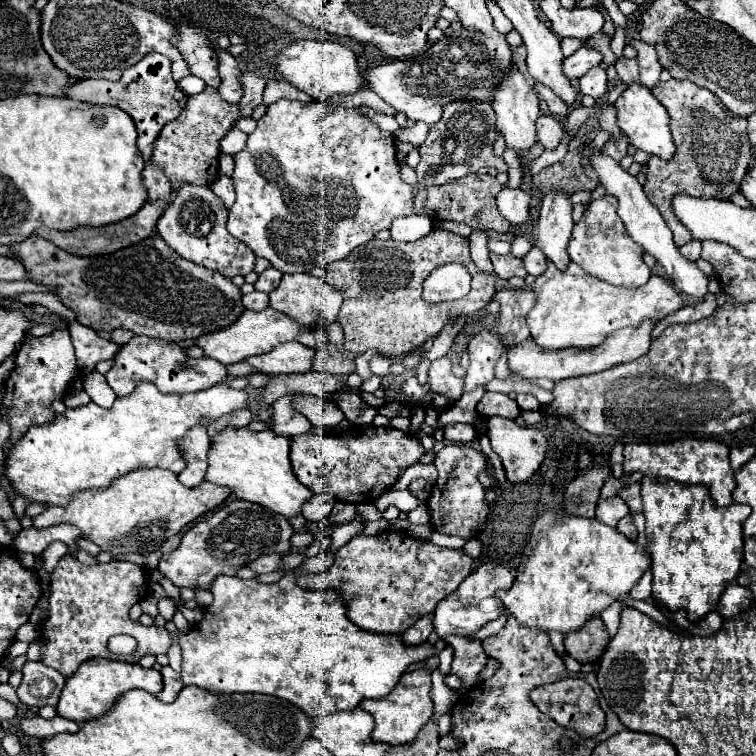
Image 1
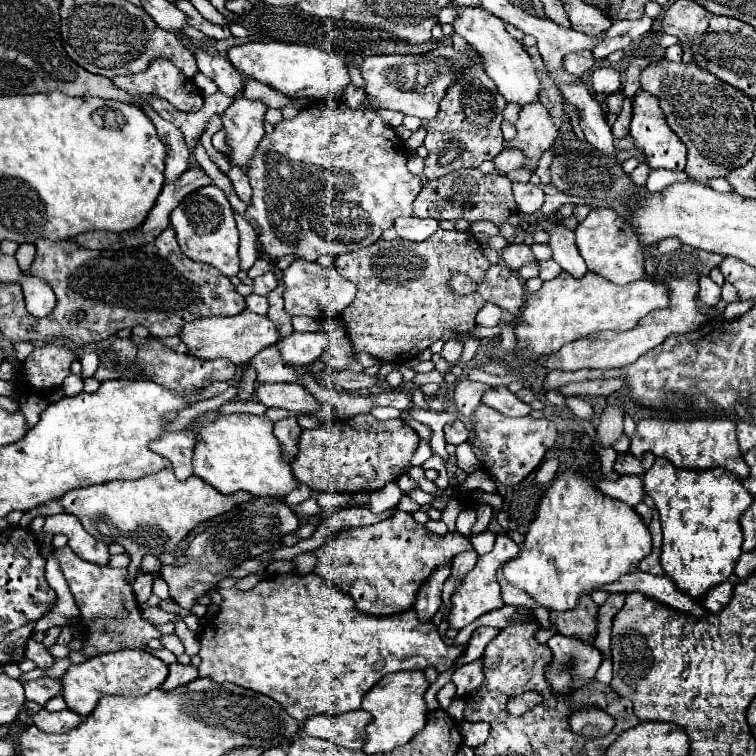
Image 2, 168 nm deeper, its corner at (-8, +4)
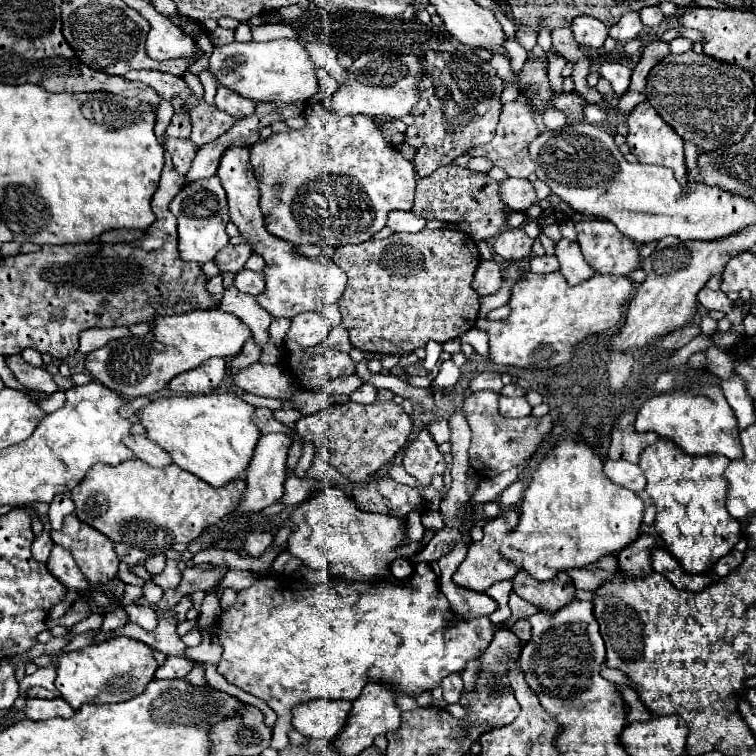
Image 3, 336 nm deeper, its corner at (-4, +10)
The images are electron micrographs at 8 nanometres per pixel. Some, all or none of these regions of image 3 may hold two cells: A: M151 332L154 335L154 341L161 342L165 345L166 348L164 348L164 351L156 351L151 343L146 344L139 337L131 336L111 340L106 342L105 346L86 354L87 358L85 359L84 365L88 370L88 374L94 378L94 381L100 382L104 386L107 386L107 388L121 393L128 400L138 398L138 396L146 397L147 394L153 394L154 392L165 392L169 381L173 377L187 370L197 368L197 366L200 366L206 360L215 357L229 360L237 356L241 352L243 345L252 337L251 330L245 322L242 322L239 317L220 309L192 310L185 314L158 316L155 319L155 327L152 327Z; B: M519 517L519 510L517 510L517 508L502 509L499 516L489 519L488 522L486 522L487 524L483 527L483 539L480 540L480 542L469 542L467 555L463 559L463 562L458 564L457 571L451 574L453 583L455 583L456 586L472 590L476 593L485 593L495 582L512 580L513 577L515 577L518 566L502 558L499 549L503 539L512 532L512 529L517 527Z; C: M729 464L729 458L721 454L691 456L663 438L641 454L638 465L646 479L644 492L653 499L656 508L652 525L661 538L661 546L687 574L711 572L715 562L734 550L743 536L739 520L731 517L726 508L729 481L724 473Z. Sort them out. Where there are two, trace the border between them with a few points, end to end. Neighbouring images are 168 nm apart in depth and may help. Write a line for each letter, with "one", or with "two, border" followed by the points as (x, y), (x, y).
A: one
B: one
C: one

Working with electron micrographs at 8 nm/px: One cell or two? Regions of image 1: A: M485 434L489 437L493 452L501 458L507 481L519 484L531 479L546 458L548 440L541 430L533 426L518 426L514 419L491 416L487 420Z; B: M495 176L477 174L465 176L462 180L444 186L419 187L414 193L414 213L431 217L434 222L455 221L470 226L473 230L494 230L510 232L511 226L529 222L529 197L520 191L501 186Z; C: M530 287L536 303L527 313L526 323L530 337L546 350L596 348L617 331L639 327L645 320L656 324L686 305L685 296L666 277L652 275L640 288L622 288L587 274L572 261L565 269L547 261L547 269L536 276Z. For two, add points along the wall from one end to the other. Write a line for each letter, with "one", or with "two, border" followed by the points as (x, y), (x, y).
A: one
B: two, border (503, 187), (495, 196), (496, 207), (512, 225)
C: one

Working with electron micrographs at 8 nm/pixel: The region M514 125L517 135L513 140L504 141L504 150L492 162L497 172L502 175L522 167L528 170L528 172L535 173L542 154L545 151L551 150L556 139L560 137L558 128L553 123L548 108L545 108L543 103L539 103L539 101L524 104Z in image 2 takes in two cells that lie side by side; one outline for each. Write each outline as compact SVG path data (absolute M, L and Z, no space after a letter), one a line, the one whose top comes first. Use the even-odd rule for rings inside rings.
M539 101L524 104L514 125L517 135L513 140L504 141L504 149L523 152L525 161L522 167L535 173L542 154L551 150L560 137L558 128L553 123L548 108Z
M504 149L492 160L497 172L502 175L515 169L522 168L523 161L525 161L523 152L514 149Z

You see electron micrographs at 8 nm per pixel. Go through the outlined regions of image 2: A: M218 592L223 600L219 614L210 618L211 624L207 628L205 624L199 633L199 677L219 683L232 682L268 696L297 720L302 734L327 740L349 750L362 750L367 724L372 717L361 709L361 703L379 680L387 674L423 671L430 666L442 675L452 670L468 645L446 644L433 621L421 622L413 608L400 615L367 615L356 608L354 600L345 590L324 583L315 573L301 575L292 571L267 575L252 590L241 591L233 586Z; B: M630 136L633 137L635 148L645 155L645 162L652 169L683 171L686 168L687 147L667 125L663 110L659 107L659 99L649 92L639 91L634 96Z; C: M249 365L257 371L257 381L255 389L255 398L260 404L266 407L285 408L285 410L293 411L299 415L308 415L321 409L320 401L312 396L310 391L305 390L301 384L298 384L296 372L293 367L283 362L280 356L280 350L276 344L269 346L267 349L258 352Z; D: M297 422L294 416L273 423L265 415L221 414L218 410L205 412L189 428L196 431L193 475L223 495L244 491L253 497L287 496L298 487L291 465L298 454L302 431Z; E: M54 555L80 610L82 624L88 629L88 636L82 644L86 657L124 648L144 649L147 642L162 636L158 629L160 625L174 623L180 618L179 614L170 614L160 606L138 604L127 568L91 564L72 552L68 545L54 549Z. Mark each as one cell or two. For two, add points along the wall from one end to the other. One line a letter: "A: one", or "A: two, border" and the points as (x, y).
A: two, border (360, 709), (333, 714), (317, 713), (311, 715), (301, 726)
B: one
C: two, border (295, 381), (276, 382), (258, 383)
D: two, border (274, 423), (272, 434), (280, 444), (282, 456), (290, 464)
E: two, border (140, 605), (140, 613), (157, 627)

